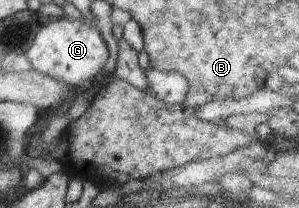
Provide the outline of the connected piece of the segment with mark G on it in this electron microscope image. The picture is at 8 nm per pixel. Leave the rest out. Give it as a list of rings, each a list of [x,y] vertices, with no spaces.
[[[62,17],[38,29],[40,31],[36,33],[34,40],[23,55],[32,69],[40,72],[40,75],[52,77],[56,81],[64,81],[68,85],[80,86],[93,81],[102,71],[102,65],[108,58],[108,49],[95,26],[80,23],[79,19]]]

